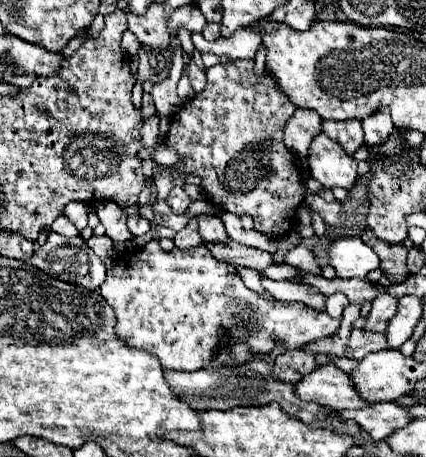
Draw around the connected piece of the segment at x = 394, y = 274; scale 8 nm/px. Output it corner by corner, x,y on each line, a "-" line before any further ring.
370,228
363,231
361,239
379,255
381,269
385,271
385,277
389,277
393,283
401,283
407,279
407,275
409,275
409,271
405,267
407,251
403,249
403,245
381,243
381,239
377,239

